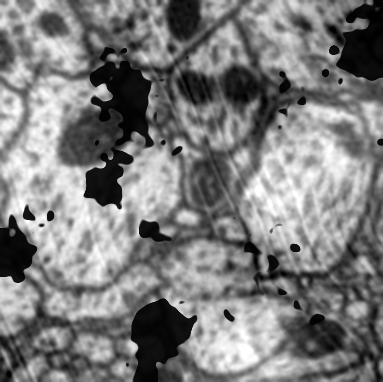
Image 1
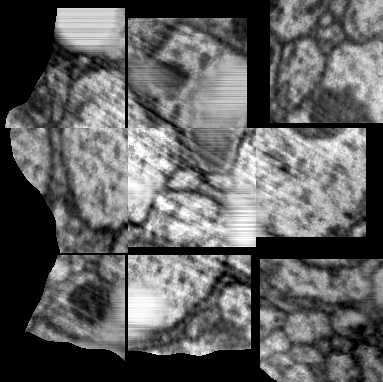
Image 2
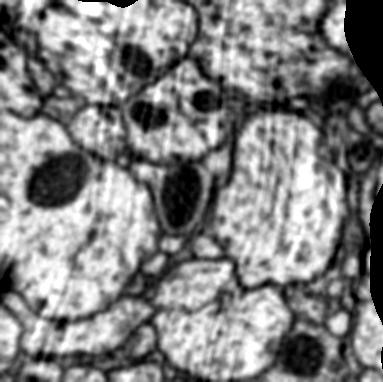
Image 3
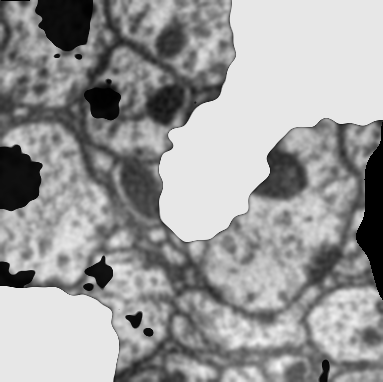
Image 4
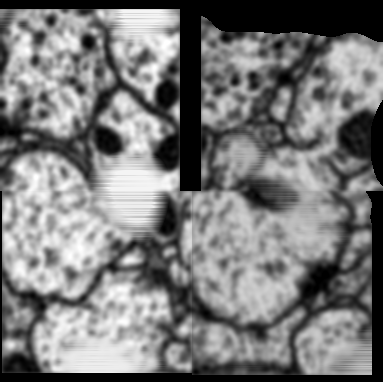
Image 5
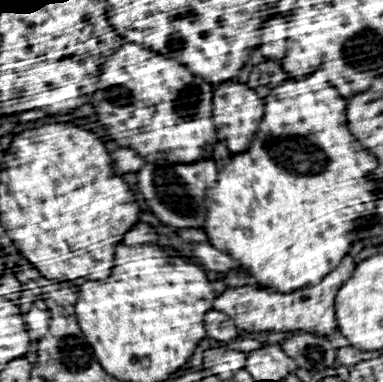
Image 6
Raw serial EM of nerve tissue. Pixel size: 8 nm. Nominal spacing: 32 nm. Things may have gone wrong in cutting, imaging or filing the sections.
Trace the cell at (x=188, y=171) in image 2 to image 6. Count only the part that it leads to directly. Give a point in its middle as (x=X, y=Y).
(x=142, y=234)

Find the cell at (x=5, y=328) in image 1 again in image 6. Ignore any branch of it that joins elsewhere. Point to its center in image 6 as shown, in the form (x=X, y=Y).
(x=374, y=302)

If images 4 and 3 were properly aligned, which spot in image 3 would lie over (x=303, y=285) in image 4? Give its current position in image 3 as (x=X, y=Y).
(x=22, y=295)

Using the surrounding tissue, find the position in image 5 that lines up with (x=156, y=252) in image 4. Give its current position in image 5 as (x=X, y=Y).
(x=164, y=270)

